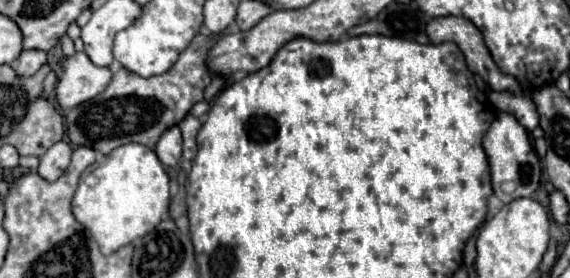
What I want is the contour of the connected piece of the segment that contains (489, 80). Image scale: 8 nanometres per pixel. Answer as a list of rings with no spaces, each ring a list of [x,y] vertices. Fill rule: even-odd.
[[[442,16],[442,18],[434,18],[428,26],[426,26],[426,34],[430,38],[430,42],[434,44],[440,44],[440,42],[456,42],[456,46],[462,50],[462,54],[466,56],[466,64],[468,68],[474,72],[474,74],[480,74],[482,80],[496,92],[502,92],[502,90],[512,90],[512,92],[522,92],[522,86],[520,82],[516,82],[516,78],[512,76],[506,76],[498,70],[498,66],[494,64],[492,56],[488,54],[488,48],[484,46],[484,40],[482,40],[482,34],[480,30],[468,20],[468,18],[462,18],[462,16]]]

